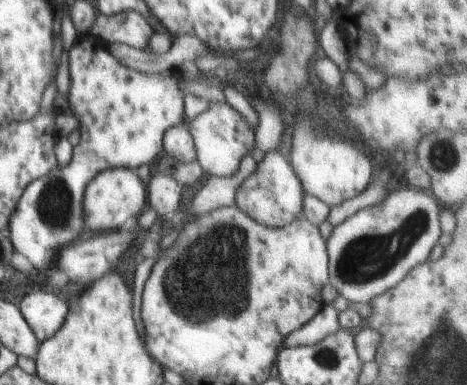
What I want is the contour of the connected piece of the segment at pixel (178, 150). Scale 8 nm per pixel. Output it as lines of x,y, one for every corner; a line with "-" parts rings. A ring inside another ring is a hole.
185,123
169,128
163,138
163,154
170,156
181,164
196,160
195,143

